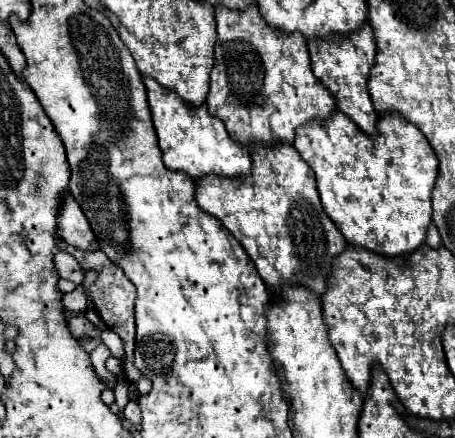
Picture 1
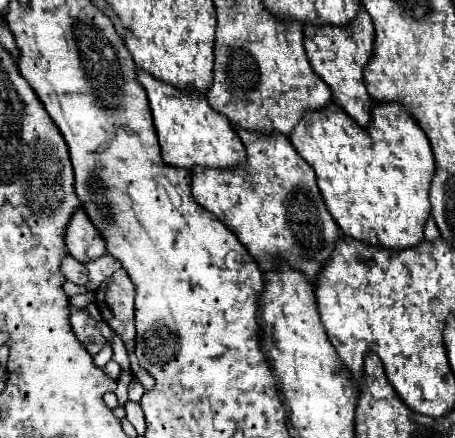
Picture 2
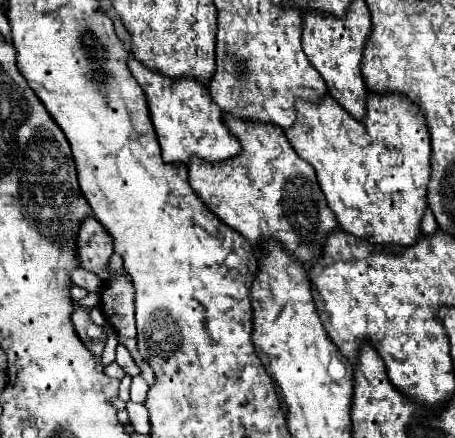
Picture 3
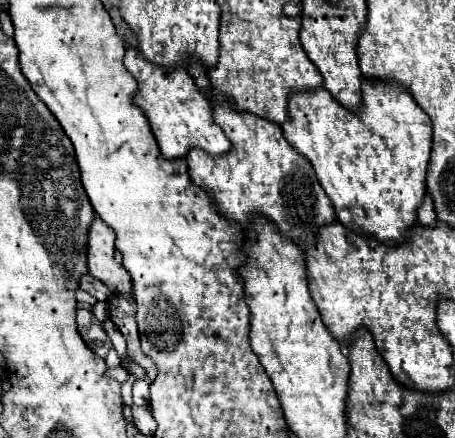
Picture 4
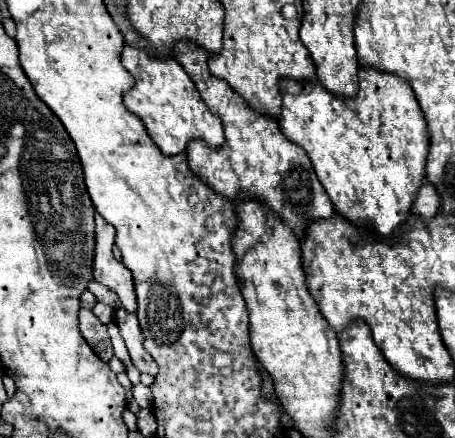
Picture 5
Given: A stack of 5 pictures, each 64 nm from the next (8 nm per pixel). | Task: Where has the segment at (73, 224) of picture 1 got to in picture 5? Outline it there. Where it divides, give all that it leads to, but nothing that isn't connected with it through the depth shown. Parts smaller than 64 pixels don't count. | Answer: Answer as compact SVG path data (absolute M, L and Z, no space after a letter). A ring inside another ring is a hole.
M96 214L96 256L94 256L94 280L114 290L126 312L136 314L136 294L130 270L114 260L114 228Z

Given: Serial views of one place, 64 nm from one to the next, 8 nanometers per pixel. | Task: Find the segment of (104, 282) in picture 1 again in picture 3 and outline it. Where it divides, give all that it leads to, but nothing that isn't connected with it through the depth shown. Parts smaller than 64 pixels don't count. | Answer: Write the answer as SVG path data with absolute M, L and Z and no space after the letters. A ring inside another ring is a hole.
M122 270L114 280L104 284L104 290L100 294L100 308L104 318L110 322L110 326L118 332L120 344L128 348L136 364L142 368L142 378L152 386L154 384L154 372L148 366L148 362L138 354L136 348L136 324L134 324L134 286L126 272Z

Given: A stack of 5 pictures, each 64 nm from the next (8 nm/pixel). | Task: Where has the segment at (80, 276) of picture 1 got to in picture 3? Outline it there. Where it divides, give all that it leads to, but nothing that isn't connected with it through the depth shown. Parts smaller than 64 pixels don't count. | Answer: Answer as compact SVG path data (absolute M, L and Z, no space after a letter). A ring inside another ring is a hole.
M76 268L72 272L72 282L78 284L80 288L86 288L88 292L96 292L96 294L100 294L102 288L104 288L102 280L96 274L92 274L92 272L84 270L84 268Z

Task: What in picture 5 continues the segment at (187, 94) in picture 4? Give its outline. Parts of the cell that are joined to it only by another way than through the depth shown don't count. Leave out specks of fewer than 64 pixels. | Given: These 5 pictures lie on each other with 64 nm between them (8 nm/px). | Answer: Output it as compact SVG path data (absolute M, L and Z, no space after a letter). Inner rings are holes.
M124 46L122 66L136 80L134 88L124 92L124 106L142 120L150 138L166 156L184 152L188 142L194 138L204 140L212 148L218 148L220 144L224 144L220 118L210 112L210 108L200 98L196 84L190 80L190 76L174 58L162 60L162 58L150 56L142 48Z

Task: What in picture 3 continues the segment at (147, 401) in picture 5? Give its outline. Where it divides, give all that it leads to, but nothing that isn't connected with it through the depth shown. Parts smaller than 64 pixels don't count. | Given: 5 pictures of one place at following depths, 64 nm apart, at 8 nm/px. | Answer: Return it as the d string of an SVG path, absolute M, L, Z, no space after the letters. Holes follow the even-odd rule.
M141 376L133 377L130 387L130 400L135 403L143 404L148 390L149 386Z

